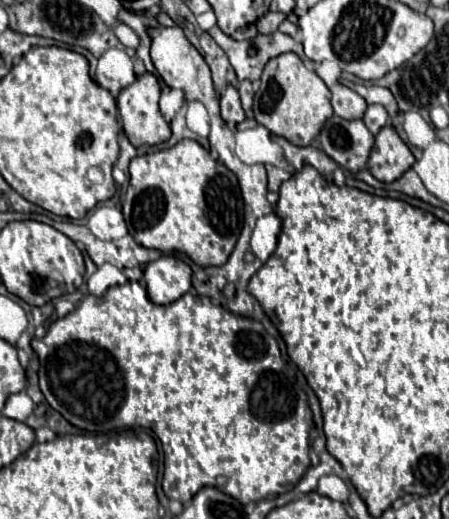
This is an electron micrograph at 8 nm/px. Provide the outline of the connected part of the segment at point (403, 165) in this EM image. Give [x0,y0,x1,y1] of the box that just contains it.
[366,125,414,183]

